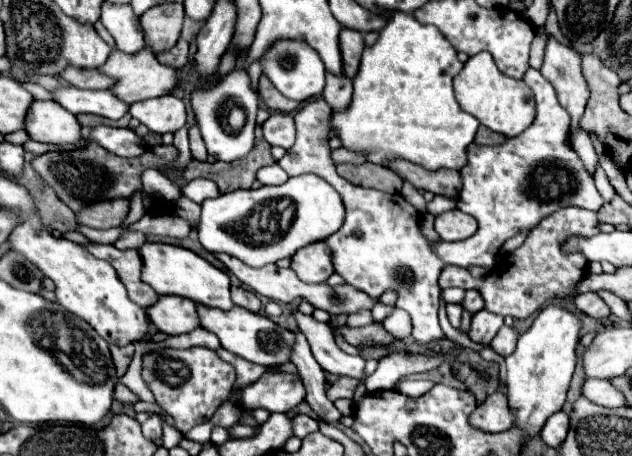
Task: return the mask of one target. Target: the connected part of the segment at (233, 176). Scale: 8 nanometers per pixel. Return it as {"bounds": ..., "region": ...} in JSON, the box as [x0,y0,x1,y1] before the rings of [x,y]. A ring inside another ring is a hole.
{"bounds":[170,126,274,192],"region":[[[256,126],[254,136],[256,136],[256,144],[254,144],[252,152],[248,152],[242,160],[234,160],[230,164],[226,164],[226,162],[208,164],[208,162],[192,160],[186,166],[182,178],[176,180],[174,176],[170,176],[172,182],[178,188],[184,188],[194,178],[210,178],[218,184],[220,192],[232,192],[236,188],[242,188],[242,182],[244,182],[244,188],[252,188],[252,184],[256,180],[256,172],[262,166],[274,164],[272,154],[270,154],[270,144],[264,140],[260,126]]]}

